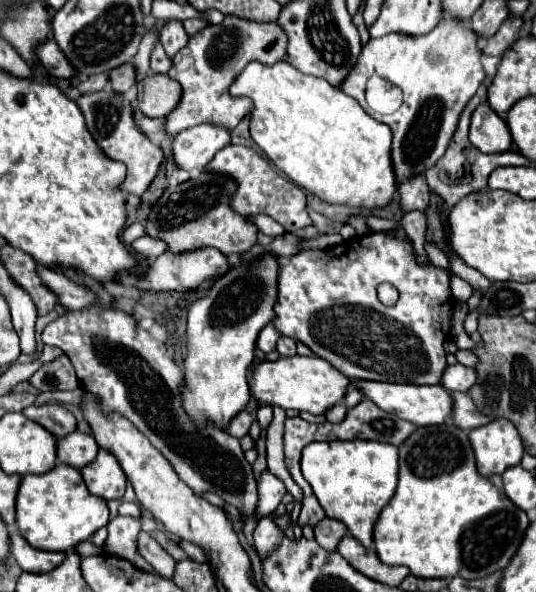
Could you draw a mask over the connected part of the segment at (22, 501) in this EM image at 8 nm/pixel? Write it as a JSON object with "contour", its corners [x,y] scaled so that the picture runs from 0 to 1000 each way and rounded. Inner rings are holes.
{"contour":[[[108,784],[86,801],[56,801],[41,807],[30,845],[30,882],[41,905],[63,926],[127,932],[146,916],[164,912],[183,892],[201,885],[201,855],[194,841],[179,841],[160,828],[149,794]]]}

